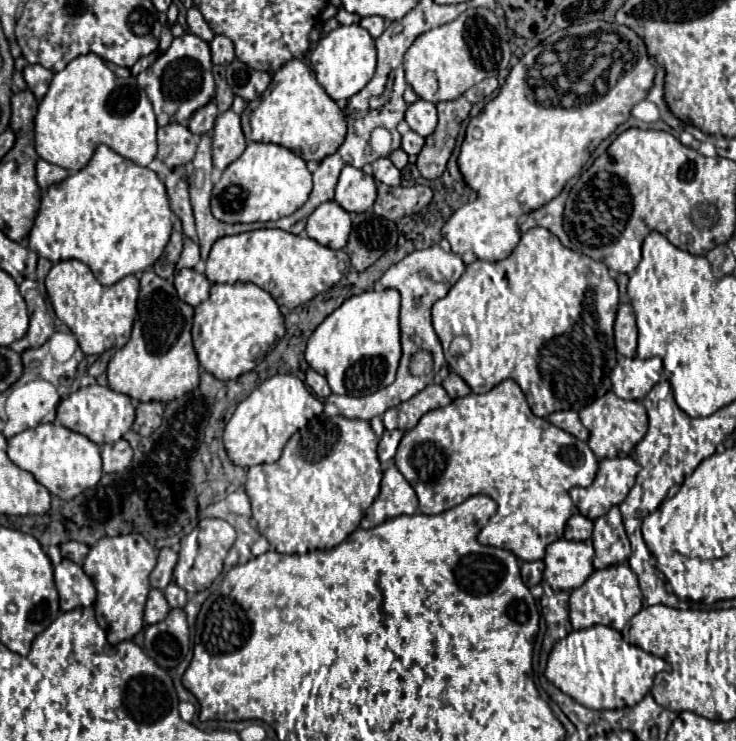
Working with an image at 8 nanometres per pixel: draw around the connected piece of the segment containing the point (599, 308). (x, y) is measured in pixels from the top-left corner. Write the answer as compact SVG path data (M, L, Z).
M532 227L522 233L518 247L506 259L496 263L476 259L470 263L448 295L434 303L432 323L446 355L454 337L464 335L470 339L472 349L456 357L452 371L456 371L474 393L488 393L500 381L514 379L522 387L534 415L548 417L562 409L580 411L610 389L610 371L616 365L612 335L616 309L618 287L604 263L564 247L548 229Z

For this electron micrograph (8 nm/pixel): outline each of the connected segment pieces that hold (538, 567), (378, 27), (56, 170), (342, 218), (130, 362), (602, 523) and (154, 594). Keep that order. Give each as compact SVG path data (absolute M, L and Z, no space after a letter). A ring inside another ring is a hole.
M530 561L530 563L522 563L522 581L526 583L526 587L534 587L542 581L542 571L544 571L544 563L542 561Z
M364 17L364 19L360 19L360 25L376 39L376 37L380 37L382 33L384 33L384 29L386 29L386 21L382 19L382 17Z
M38 159L38 163L36 163L36 179L38 179L38 185L40 185L42 193L46 193L46 189L50 185L54 185L54 183L66 179L66 177L68 177L66 169L62 169L58 165L52 165L52 163L44 161L44 159Z
M336 201L322 203L306 221L308 237L330 249L344 249L350 227L350 215Z
M154 271L142 273L138 317L130 341L108 363L108 387L144 403L168 403L170 399L178 399L178 395L186 395L186 391L194 391L198 387L200 367L190 337L192 315L194 309L178 299L172 283L160 279Z
M612 507L606 515L594 521L594 567L604 569L614 563L624 563L630 557L630 541L624 531L622 515L618 507Z
M152 589L148 593L148 601L146 601L146 611L144 611L144 621L148 625L160 623L162 619L166 619L166 615L170 613L170 607L164 599L164 593L158 589Z

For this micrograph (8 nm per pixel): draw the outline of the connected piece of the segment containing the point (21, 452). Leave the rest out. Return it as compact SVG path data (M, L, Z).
M58 421L40 423L34 429L26 429L8 439L8 457L14 465L34 475L52 495L60 499L74 499L88 487L94 487L102 477L100 447L88 437L62 427Z

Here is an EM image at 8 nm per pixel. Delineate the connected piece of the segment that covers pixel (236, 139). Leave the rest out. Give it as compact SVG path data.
M232 109L220 113L212 133L212 163L216 169L226 169L242 155L246 147L244 133L240 129L240 117Z

